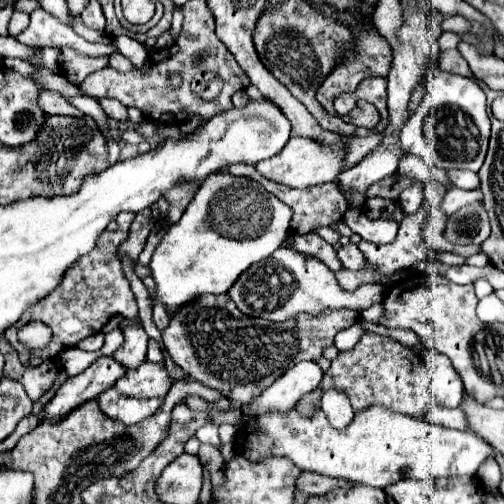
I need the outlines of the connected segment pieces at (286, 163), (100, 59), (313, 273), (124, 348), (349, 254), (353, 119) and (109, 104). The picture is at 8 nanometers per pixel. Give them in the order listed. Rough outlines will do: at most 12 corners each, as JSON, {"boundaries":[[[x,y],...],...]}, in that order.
{"boundaries":[[[290,138],[280,154],[254,166],[288,188],[336,182],[338,146]],[[64,48],[64,74],[80,84],[104,68],[108,56],[84,56]],[[280,246],[228,290],[240,312],[288,320],[366,310],[384,288],[338,286],[322,260]],[[126,324],[124,344],[114,352],[126,368],[144,362],[148,334],[140,324]],[[356,244],[342,246],[338,258],[348,270],[364,268],[364,254]],[[366,100],[344,120],[354,126],[372,130],[380,122],[380,114]],[[102,98],[102,110],[110,118],[128,120],[126,106],[118,100]]]}

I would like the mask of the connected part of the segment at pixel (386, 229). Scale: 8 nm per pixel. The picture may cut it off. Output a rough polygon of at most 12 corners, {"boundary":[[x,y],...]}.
{"boundary":[[350,208],[344,222],[362,240],[376,246],[392,242],[398,232],[388,220],[368,220]]}

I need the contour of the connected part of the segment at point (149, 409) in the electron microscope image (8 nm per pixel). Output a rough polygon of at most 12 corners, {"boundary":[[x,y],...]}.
{"boundary":[[114,388],[102,392],[98,408],[110,420],[138,424],[162,398],[128,398]]}

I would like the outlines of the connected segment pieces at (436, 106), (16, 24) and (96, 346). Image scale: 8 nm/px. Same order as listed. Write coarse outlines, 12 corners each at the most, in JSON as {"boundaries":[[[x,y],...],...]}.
{"boundaries":[[[428,76],[402,150],[478,172],[490,116],[472,78]],[[14,12],[10,36],[18,36],[28,24],[30,16],[24,12]],[[104,334],[80,340],[78,348],[98,352],[104,344]]]}

